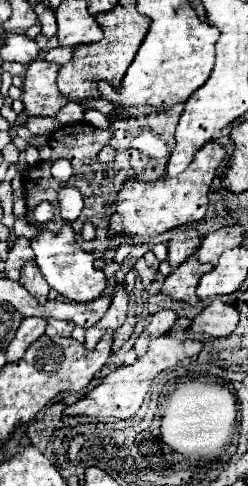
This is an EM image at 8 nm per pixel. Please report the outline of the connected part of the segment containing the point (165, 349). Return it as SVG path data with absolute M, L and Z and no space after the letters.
M160 336L156 340L152 340L148 352L136 360L130 366L120 366L116 370L112 370L102 384L98 384L94 390L90 390L86 394L84 400L72 404L66 408L68 416L96 416L96 418L106 418L106 416L114 416L114 418L130 418L138 412L138 408L142 406L146 394L150 392L150 386L154 382L154 378L164 372L166 368L176 366L178 362L192 358L196 354L200 354L200 350L204 348L204 342L200 340L178 340L172 336Z

